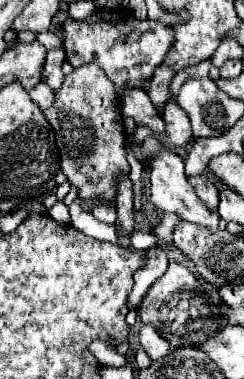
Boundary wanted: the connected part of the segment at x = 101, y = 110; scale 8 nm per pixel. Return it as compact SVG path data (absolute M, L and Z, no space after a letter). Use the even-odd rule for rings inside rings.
M84 65L66 75L62 87L56 91L56 103L44 111L56 133L56 145L60 149L60 169L66 179L78 187L78 199L88 201L96 197L114 199L114 177L130 169L124 153L126 133L120 113L120 97L114 91L112 81L102 67ZM64 115L74 115L80 121L66 121Z

